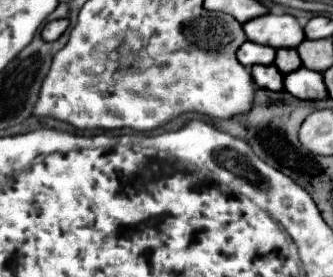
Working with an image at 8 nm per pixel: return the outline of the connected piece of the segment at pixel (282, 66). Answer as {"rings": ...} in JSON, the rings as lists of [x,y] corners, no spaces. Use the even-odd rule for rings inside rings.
{"rings":[[[278,49],[274,65],[280,69],[280,73],[288,75],[288,73],[300,69],[302,61],[300,61],[300,55],[296,53],[296,49]]]}

